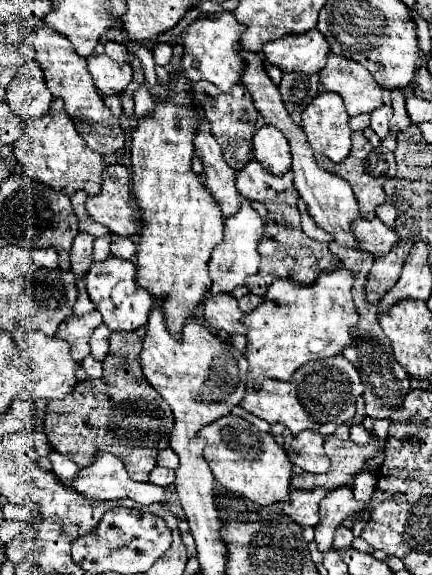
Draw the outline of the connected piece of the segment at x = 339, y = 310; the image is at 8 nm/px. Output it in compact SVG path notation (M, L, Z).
M344 269L320 275L312 287L300 287L290 279L278 279L272 283L264 303L242 317L242 325L248 329L248 345L244 353L248 361L248 377L256 385L264 379L288 381L294 371L308 361L340 355L342 349L352 343L352 335L348 335L350 327L358 323L350 295L352 283L354 275Z

